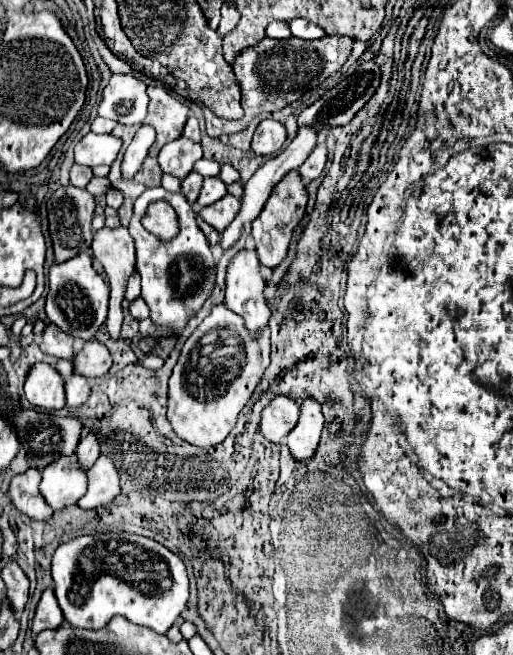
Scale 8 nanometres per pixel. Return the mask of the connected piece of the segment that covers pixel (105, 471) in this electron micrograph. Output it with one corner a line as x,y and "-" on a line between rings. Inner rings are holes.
101,455
97,463
87,471
87,479
87,493
77,503
81,509
105,507
111,499
115,499
121,493
119,475
113,467
113,461
105,455

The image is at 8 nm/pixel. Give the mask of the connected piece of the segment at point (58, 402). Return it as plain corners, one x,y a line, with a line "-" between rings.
35,363
25,381
25,397
31,405
43,409
65,407
63,377
49,363

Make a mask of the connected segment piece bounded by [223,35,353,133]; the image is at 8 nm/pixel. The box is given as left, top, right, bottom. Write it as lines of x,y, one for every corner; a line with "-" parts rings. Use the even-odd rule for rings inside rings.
335,35
335,37
321,37
313,41
305,41
299,37
287,39
261,39
261,43
253,47
245,47
233,61
233,73
241,85
241,107
245,111
243,119
239,121
225,121
225,133
243,131
253,117
259,113
279,111
285,105
291,105
299,99
305,91
313,89
315,85
323,83
327,77
337,73
343,63
349,59
353,49
353,39

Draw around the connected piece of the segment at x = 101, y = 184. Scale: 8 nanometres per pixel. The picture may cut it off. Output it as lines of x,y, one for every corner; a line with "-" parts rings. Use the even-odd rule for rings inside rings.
93,177
93,179
89,181
89,185
87,185
87,191
89,191
91,195
101,195
101,193
107,193
109,187
111,187
111,183
109,183
107,177

